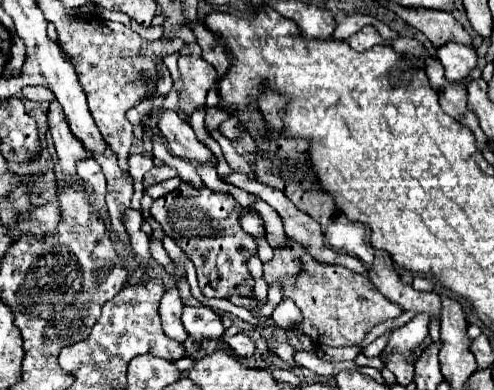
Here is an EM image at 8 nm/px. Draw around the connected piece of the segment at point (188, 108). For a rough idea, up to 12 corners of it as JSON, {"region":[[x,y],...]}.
{"region":[[180,56],[179,116],[205,108],[217,70],[201,56]]}

